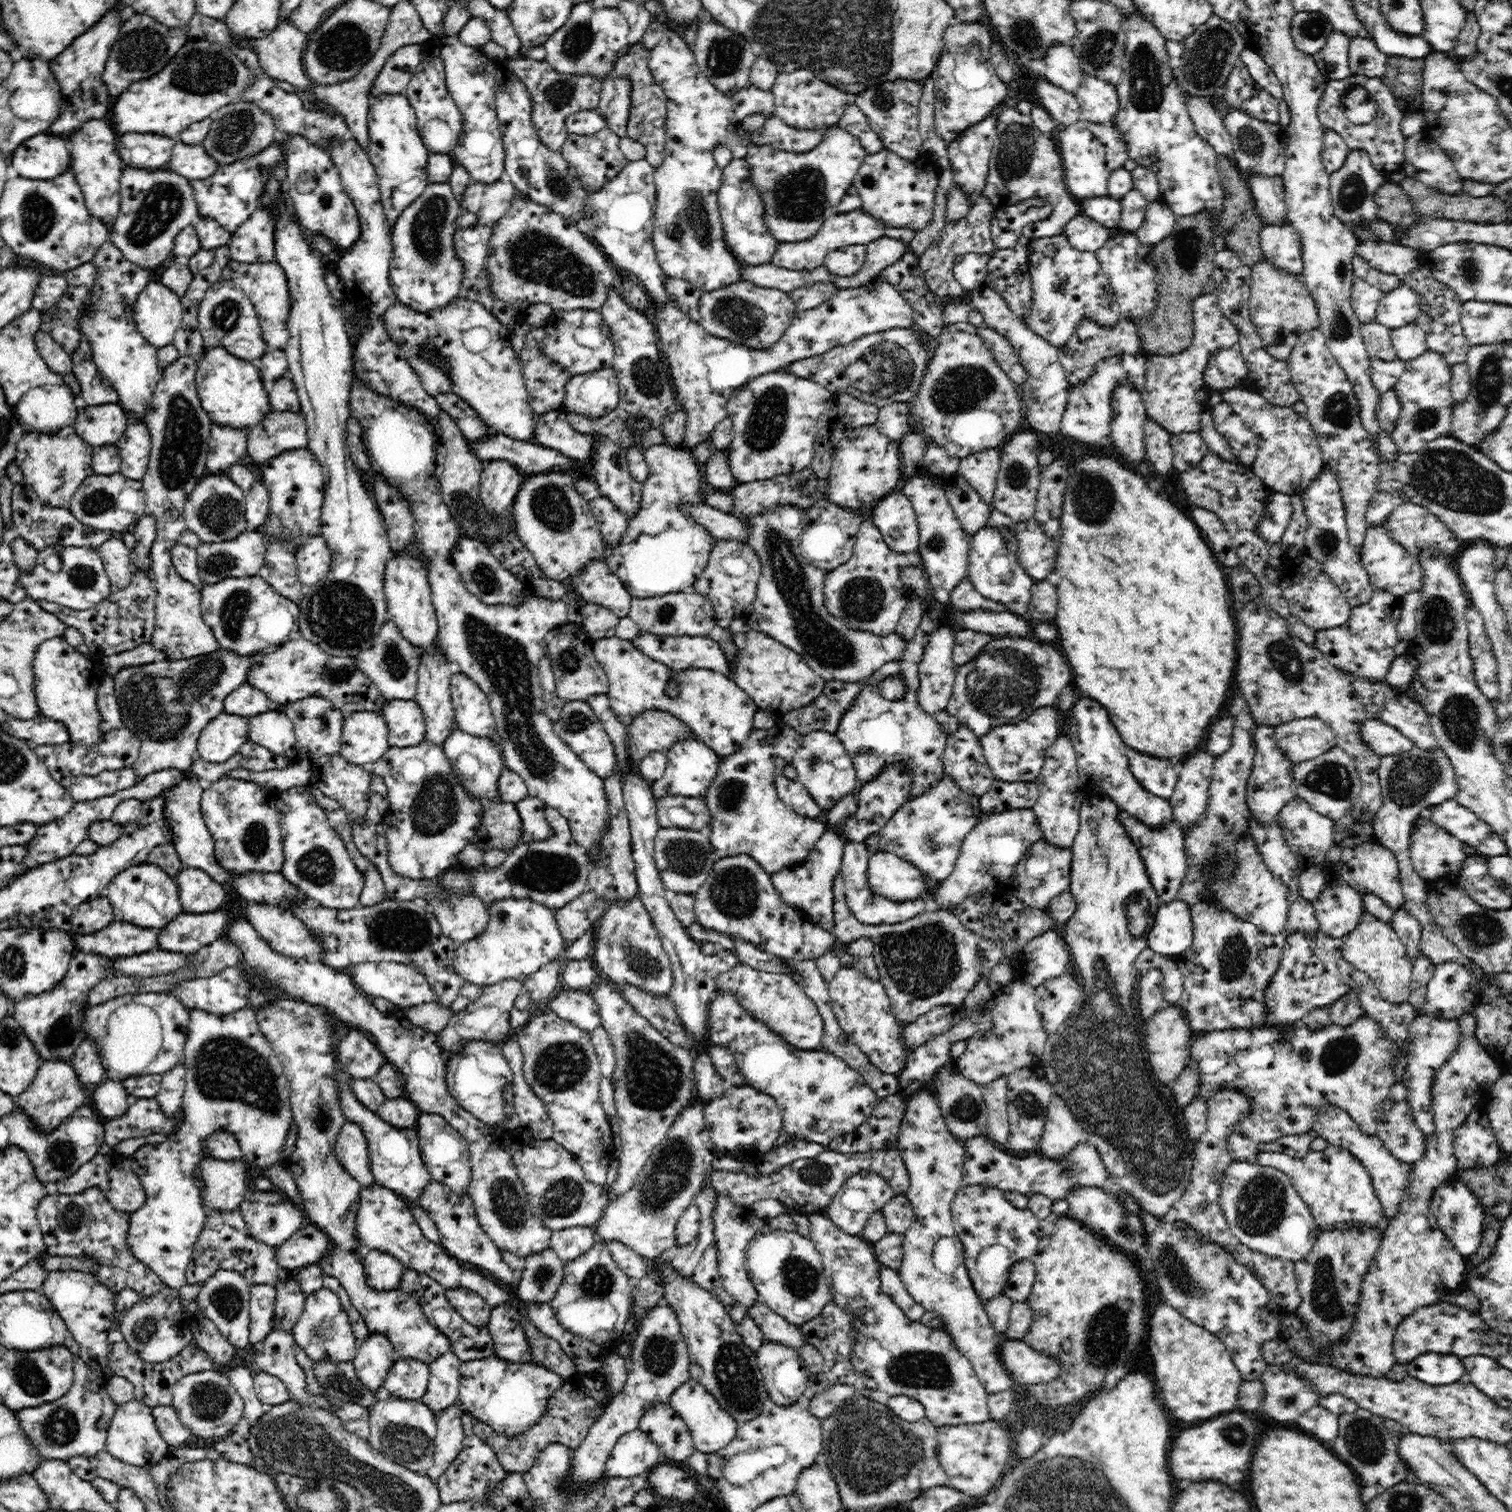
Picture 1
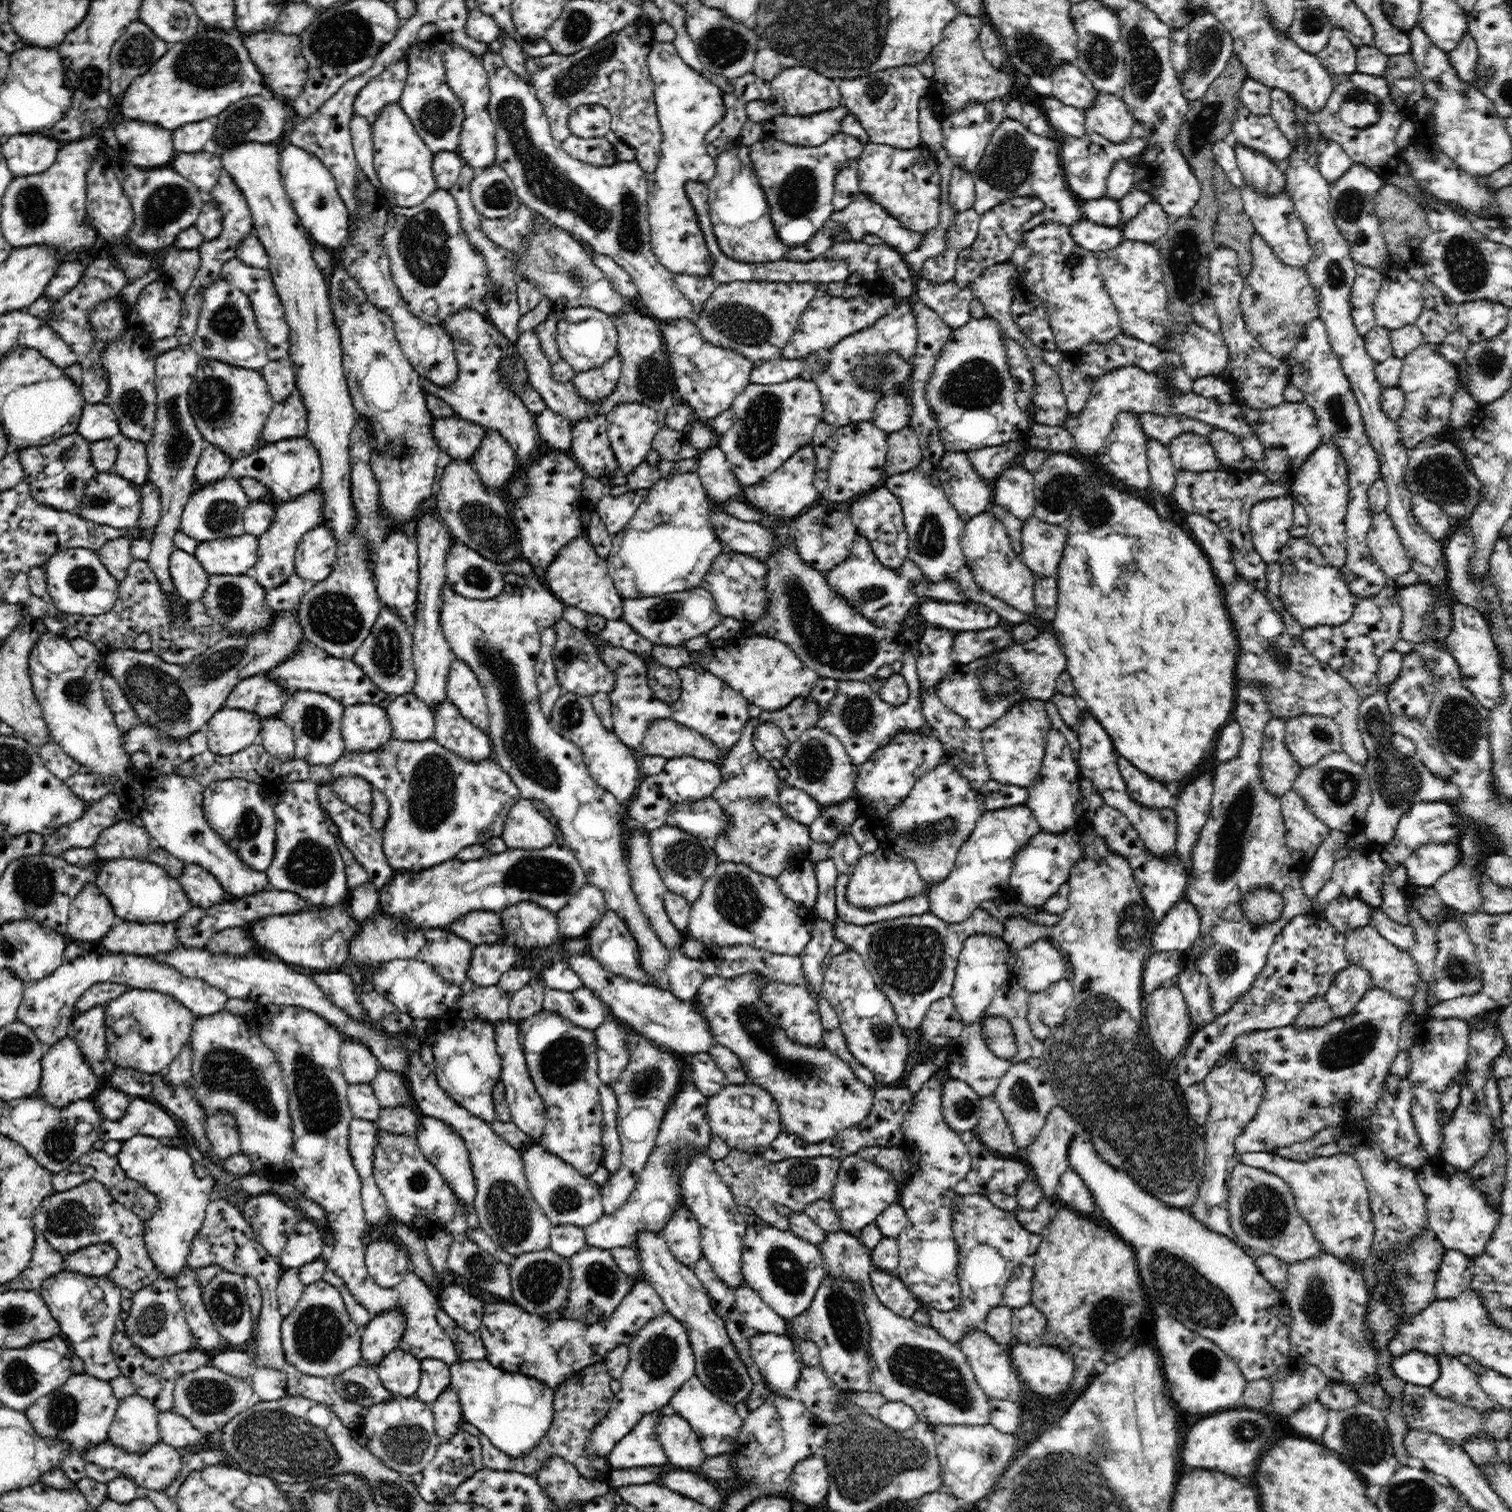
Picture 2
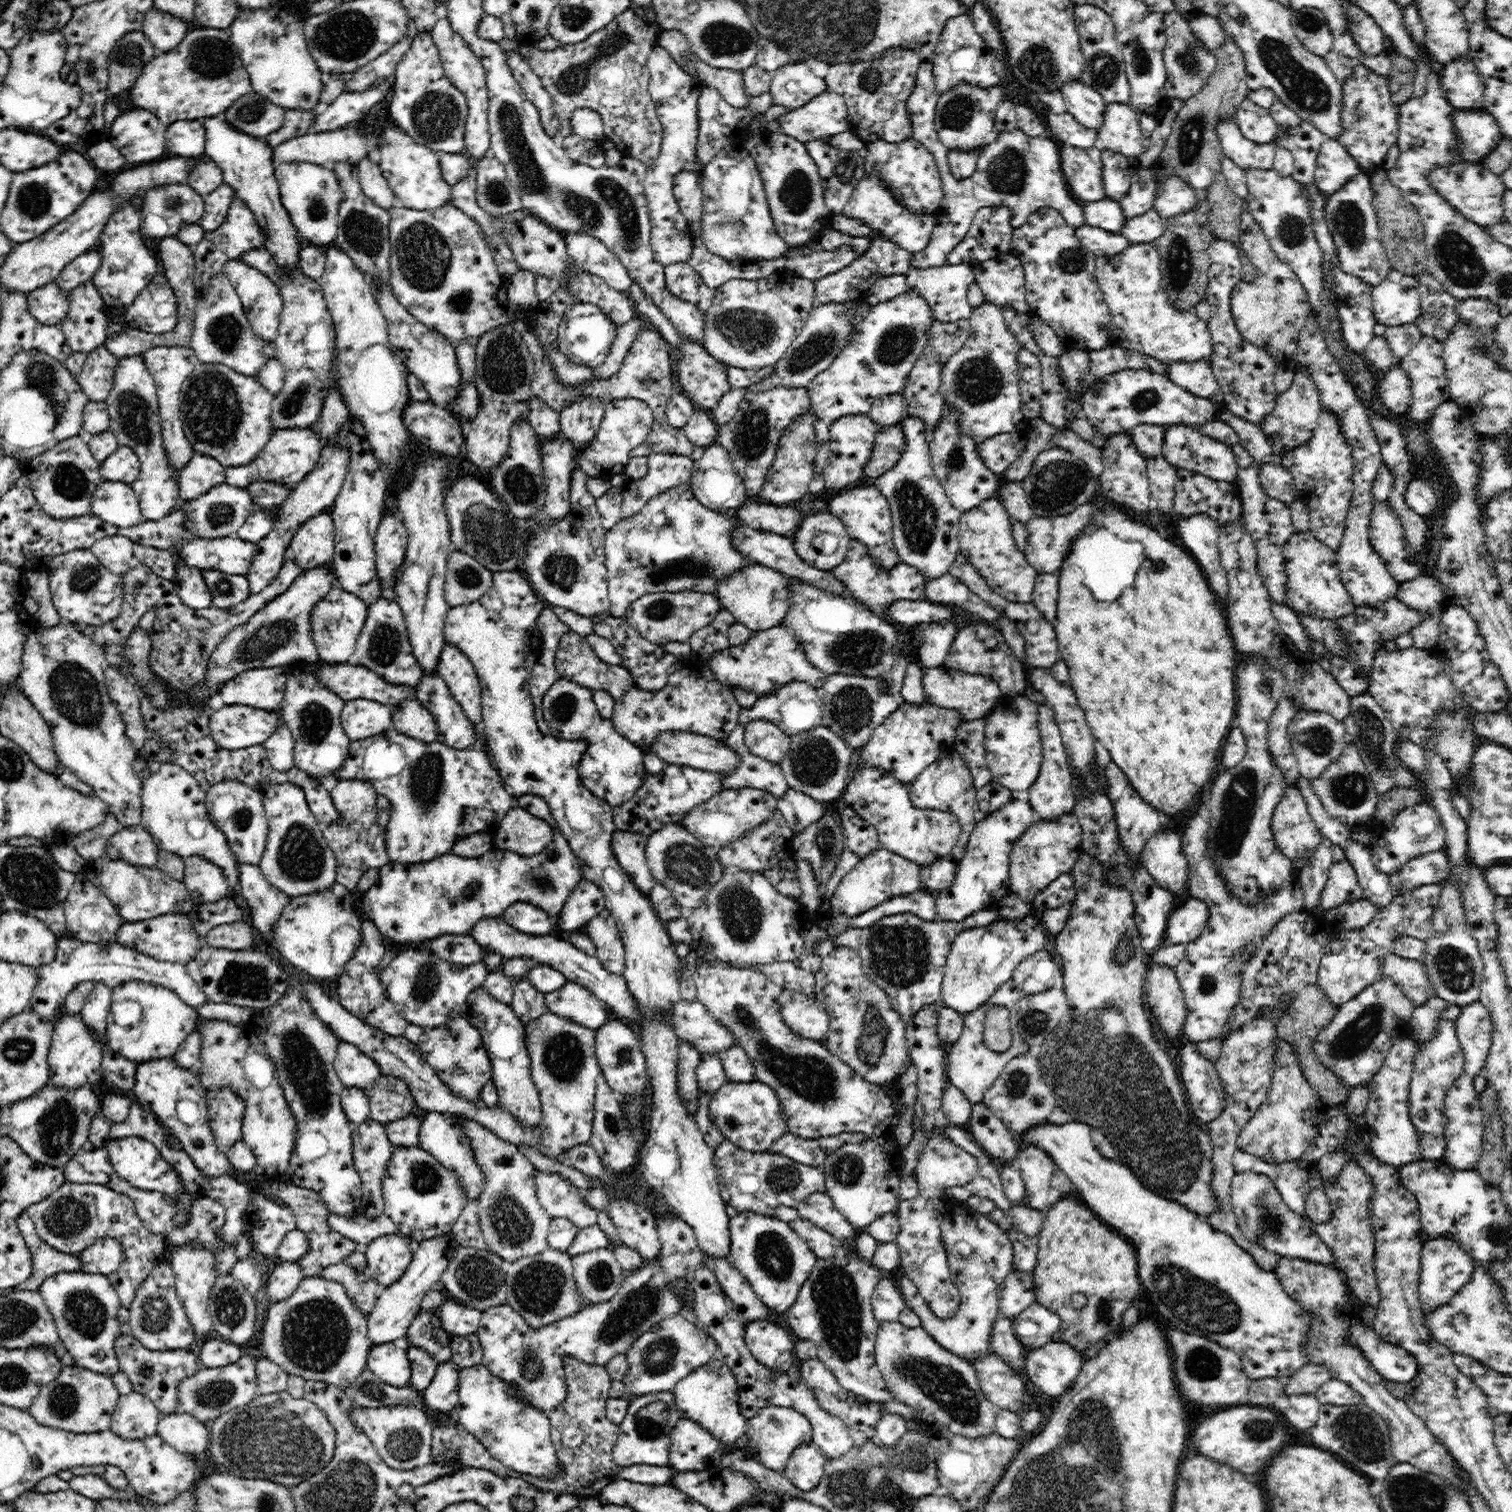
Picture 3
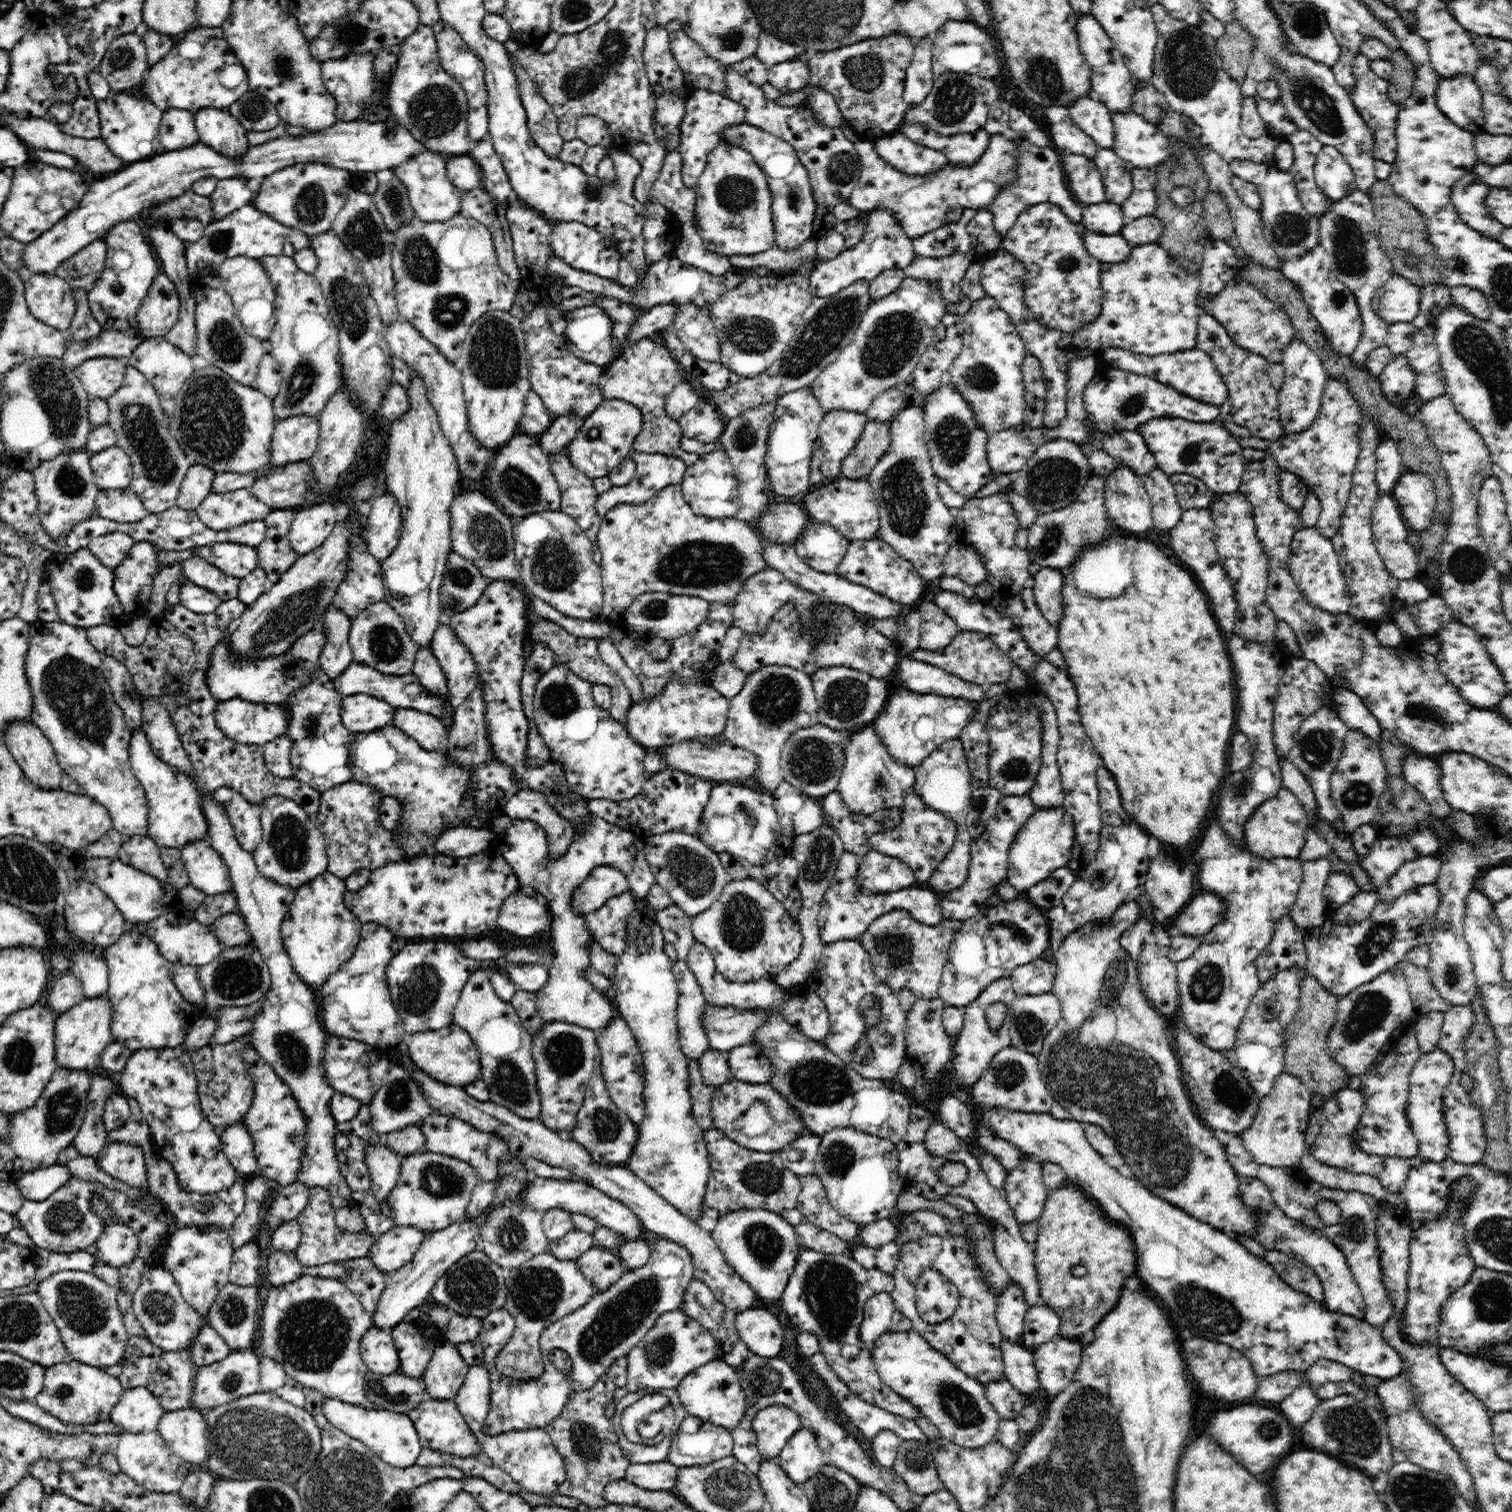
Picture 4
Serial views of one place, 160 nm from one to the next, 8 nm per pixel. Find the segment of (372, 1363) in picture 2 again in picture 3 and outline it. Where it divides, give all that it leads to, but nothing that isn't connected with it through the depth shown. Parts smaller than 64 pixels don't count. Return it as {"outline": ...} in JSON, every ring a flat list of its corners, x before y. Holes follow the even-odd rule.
{"outline":[[451,1233,415,1244,412,1264,406,1267,399,1279,380,1290,374,1308,367,1315,367,1334,371,1345,392,1342,407,1336,408,1328,419,1312,424,1295,441,1280,459,1245]]}

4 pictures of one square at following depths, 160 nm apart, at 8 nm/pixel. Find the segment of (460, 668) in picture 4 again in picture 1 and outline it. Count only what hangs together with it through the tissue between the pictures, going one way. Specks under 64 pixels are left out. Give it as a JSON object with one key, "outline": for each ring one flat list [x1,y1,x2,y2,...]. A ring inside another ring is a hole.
{"outline":[[455,669,451,677,451,699,457,726,466,734,493,739,496,720,486,693,459,669]]}

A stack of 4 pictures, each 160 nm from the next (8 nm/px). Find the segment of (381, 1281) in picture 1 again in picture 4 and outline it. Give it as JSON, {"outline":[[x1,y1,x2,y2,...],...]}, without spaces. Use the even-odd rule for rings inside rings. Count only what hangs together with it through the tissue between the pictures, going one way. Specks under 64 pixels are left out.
{"outline":[[396,1226,376,1237,368,1258,388,1276,412,1261,426,1236,425,1232,414,1226]]}

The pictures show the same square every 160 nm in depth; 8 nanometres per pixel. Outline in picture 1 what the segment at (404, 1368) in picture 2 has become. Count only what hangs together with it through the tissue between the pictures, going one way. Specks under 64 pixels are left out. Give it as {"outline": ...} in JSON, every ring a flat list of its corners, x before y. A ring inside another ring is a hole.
{"outline":[[398,1358,382,1386,387,1397,420,1401,429,1383,430,1369,425,1362]]}

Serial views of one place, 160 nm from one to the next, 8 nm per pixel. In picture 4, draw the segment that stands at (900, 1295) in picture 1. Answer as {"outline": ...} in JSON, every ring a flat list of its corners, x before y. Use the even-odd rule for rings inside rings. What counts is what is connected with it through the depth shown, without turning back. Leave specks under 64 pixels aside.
{"outline":[[880,1292,871,1296,865,1304,860,1341,873,1346,880,1336,889,1332,893,1319,897,1316,891,1293]]}

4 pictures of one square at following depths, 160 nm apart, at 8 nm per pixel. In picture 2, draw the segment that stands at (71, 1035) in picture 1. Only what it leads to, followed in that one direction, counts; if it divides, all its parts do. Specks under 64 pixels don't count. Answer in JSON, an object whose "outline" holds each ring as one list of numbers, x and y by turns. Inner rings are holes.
{"outline":[[68,940,62,964,39,981,26,981,22,1002,16,1014,17,1020,34,1029,40,1042,49,1048,66,1035,72,1035,72,1024,78,1013,75,1004,93,984,114,982,127,984,132,989,146,989,168,994,179,1000,197,1017,224,1010,228,997,200,978,182,976,179,970,152,958,124,953,114,953,99,941]]}

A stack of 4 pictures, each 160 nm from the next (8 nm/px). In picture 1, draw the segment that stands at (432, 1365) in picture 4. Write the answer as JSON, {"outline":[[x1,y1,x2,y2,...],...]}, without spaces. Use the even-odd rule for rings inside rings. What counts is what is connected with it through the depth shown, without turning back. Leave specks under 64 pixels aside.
{"outline":[[459,1402,448,1406,439,1413,435,1413,437,1420,437,1433,435,1436,435,1454,433,1468,424,1472,432,1480,442,1476,451,1462,462,1450,465,1442,462,1416,466,1410]]}

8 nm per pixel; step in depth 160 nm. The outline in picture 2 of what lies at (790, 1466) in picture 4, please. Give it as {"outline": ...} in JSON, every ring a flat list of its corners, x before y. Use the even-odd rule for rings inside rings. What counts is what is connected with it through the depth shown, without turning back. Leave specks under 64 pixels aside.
{"outline":[[818,1454,801,1460,794,1466,791,1480,791,1494,810,1509,824,1508,828,1494,829,1479,825,1459]]}

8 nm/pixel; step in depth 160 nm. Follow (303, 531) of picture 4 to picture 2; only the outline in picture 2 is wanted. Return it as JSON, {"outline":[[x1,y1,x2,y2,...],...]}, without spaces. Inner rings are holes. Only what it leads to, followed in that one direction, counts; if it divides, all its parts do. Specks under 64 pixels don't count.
{"outline":[[320,524,310,529,297,546,295,573,304,580,324,580,336,562,336,535]]}

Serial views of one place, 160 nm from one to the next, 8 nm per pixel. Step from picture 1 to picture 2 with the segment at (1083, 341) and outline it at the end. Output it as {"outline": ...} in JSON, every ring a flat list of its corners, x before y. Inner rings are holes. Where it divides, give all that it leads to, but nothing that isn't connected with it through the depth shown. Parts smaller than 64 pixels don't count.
{"outline":[[1122,332,1115,336,1114,341,1106,342,1106,344,1092,342,1092,344,1085,344,1082,348,1062,353,1058,378,1061,380,1069,416,1084,410,1093,384,1104,374,1126,366,1138,366,1147,372,1156,373,1163,365,1164,352,1160,348,1133,336,1126,336]]}

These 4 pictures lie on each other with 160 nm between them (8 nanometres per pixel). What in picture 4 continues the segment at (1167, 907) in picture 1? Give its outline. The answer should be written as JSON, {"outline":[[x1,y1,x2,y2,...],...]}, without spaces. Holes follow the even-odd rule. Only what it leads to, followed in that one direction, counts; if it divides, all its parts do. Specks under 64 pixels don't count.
{"outline":[[1206,892,1196,894,1175,917,1173,925,1184,935,1202,937,1220,924,1226,914,1226,903,1220,896]]}

